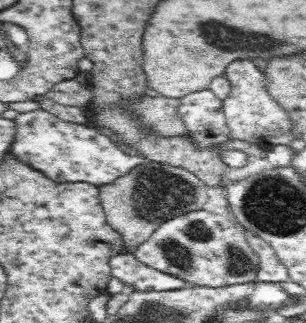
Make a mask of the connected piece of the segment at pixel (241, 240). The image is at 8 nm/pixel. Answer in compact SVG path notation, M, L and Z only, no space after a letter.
M204 209L163 222L132 254L147 267L184 277L191 286L223 287L256 282L258 261L250 248L248 234L230 218Z

